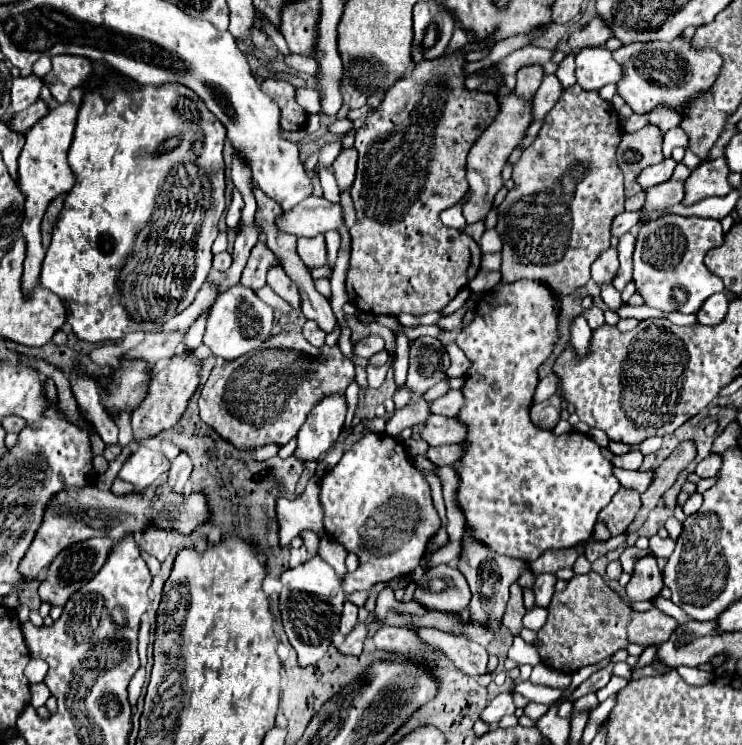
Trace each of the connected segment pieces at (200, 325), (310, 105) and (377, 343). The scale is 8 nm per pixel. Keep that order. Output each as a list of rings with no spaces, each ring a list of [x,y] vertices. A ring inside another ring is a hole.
[[[199,315],[199,319],[195,319],[195,323],[189,327],[187,335],[185,335],[185,349],[189,345],[191,351],[195,351],[199,345],[201,345],[201,339],[203,339],[203,333],[205,333],[205,325],[207,325],[207,315]]]
[[[297,89],[297,103],[301,107],[305,107],[307,113],[319,113],[321,107],[319,107],[319,93],[313,91],[313,89]]]
[[[365,335],[355,343],[355,353],[363,359],[369,359],[379,351],[383,351],[383,339],[379,335]]]

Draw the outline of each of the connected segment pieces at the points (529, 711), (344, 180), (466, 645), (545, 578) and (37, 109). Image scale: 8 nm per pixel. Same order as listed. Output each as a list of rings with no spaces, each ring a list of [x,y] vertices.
[[[529,703],[527,707],[525,707],[525,715],[527,717],[531,717],[531,719],[541,719],[545,713],[549,711],[549,705],[541,705],[541,703]]]
[[[355,147],[343,149],[339,153],[339,157],[333,161],[333,173],[337,177],[339,189],[351,187],[351,183],[355,179],[355,163],[357,163],[357,151],[355,151]]]
[[[413,629],[419,639],[427,645],[433,645],[433,647],[441,647],[451,659],[453,663],[465,671],[467,675],[471,677],[479,677],[485,673],[487,669],[487,651],[469,641],[467,637],[457,637],[457,635],[451,635],[451,633],[445,633],[445,631],[439,631],[439,629]]]
[[[543,573],[543,575],[537,575],[537,581],[535,581],[535,587],[533,587],[533,593],[535,593],[535,605],[537,607],[549,607],[551,603],[551,597],[555,593],[555,583],[557,583],[557,577],[555,575],[549,575],[549,573]]]
[[[39,99],[37,103],[33,103],[31,107],[27,107],[25,111],[21,113],[15,113],[13,119],[7,123],[9,129],[17,131],[17,133],[27,133],[41,117],[45,117],[49,113],[49,107]]]

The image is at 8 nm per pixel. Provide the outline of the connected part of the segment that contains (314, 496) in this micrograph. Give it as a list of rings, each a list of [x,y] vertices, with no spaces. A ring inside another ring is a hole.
[[[313,477],[309,481],[305,493],[299,495],[297,499],[287,499],[287,497],[277,499],[277,523],[279,523],[279,545],[281,547],[287,547],[303,529],[323,535],[323,509],[319,503],[319,477]]]

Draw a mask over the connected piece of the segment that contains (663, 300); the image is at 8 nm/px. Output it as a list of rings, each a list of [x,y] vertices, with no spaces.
[[[663,215],[645,223],[639,229],[633,253],[633,281],[645,305],[657,307],[665,313],[697,313],[713,293],[723,291],[723,281],[703,263],[707,251],[721,243],[723,231],[721,223],[715,219]]]

